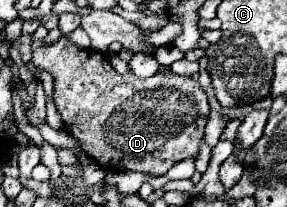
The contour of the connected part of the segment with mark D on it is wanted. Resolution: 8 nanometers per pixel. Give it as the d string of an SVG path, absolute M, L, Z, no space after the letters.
M68 36L40 46L34 50L32 60L38 68L46 70L54 78L54 100L56 108L62 114L64 130L68 130L82 150L94 158L104 168L114 170L140 170L150 172L152 176L164 176L176 162L198 156L198 146L204 136L204 126L208 120L210 104L202 86L186 76L154 74L150 78L134 78L134 74L120 76L108 62L108 56L102 52L76 46Z

